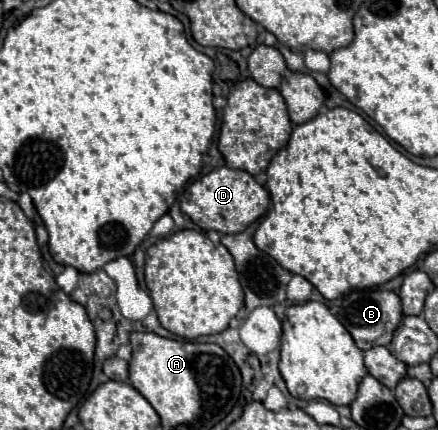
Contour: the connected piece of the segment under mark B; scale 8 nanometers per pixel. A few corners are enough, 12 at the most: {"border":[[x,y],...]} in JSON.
{"border":[[352,290],[336,318],[360,350],[388,346],[402,320],[396,292]]}

